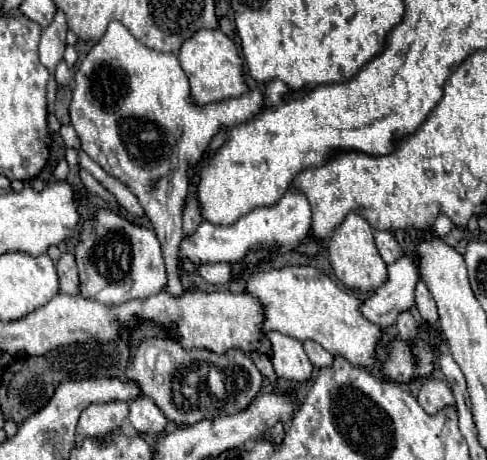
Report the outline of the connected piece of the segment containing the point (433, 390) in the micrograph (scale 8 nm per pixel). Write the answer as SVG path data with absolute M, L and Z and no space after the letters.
M429 378L423 382L423 386L417 394L417 400L427 414L435 414L435 412L443 410L445 406L455 404L451 388L443 380L435 380L435 378Z

